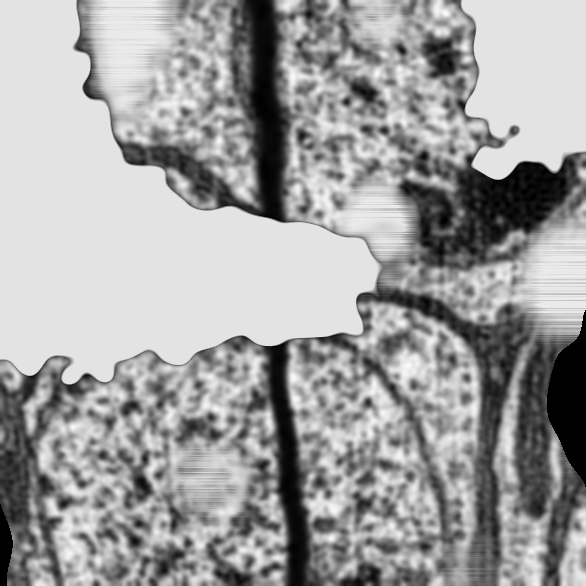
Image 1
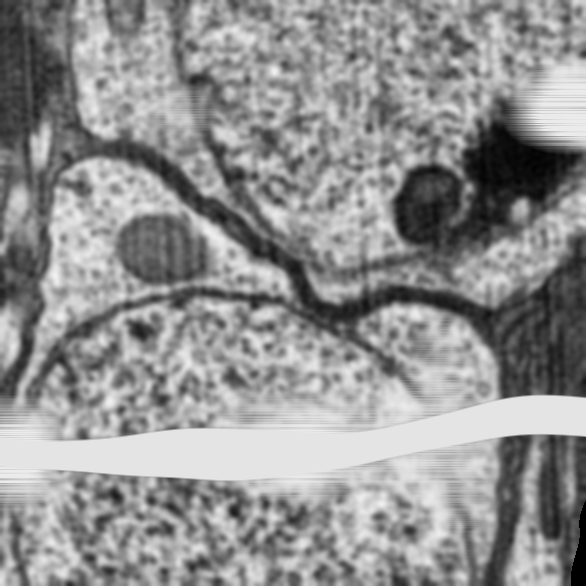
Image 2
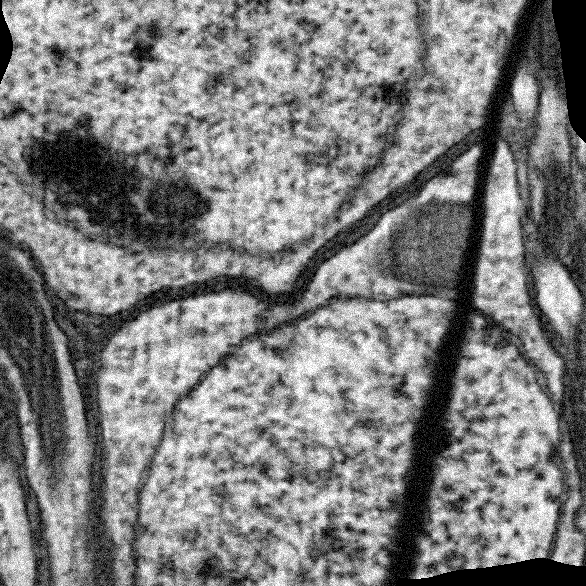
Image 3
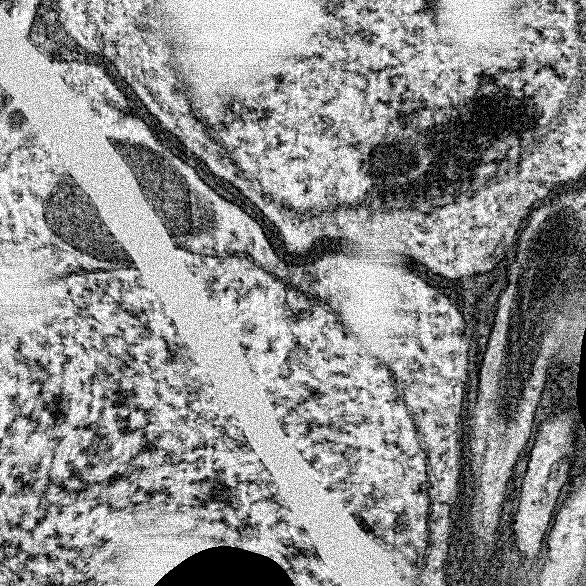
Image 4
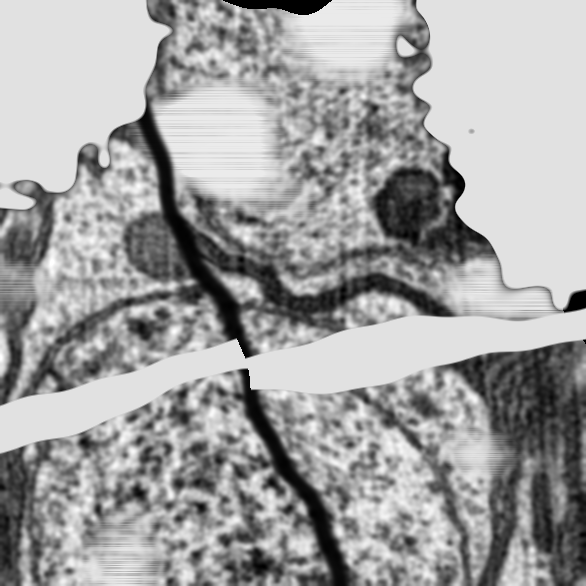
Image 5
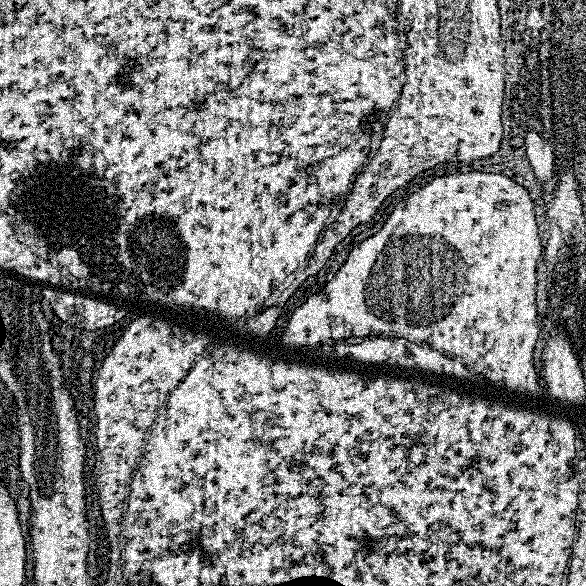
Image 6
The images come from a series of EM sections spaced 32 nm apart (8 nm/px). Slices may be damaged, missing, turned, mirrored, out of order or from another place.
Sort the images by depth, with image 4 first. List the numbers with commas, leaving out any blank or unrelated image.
4, 3, 1, 6, 2, 5

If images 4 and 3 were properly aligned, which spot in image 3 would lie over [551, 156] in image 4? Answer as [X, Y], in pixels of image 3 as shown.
[11, 198]

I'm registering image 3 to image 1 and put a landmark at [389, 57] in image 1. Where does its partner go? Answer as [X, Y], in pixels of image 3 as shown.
[192, 42]

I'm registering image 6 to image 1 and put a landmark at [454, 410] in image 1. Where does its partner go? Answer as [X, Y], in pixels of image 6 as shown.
[120, 405]

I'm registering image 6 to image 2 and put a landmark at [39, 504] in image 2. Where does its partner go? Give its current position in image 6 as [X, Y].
[552, 479]

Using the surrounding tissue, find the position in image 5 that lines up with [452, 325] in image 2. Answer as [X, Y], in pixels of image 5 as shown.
[446, 376]

